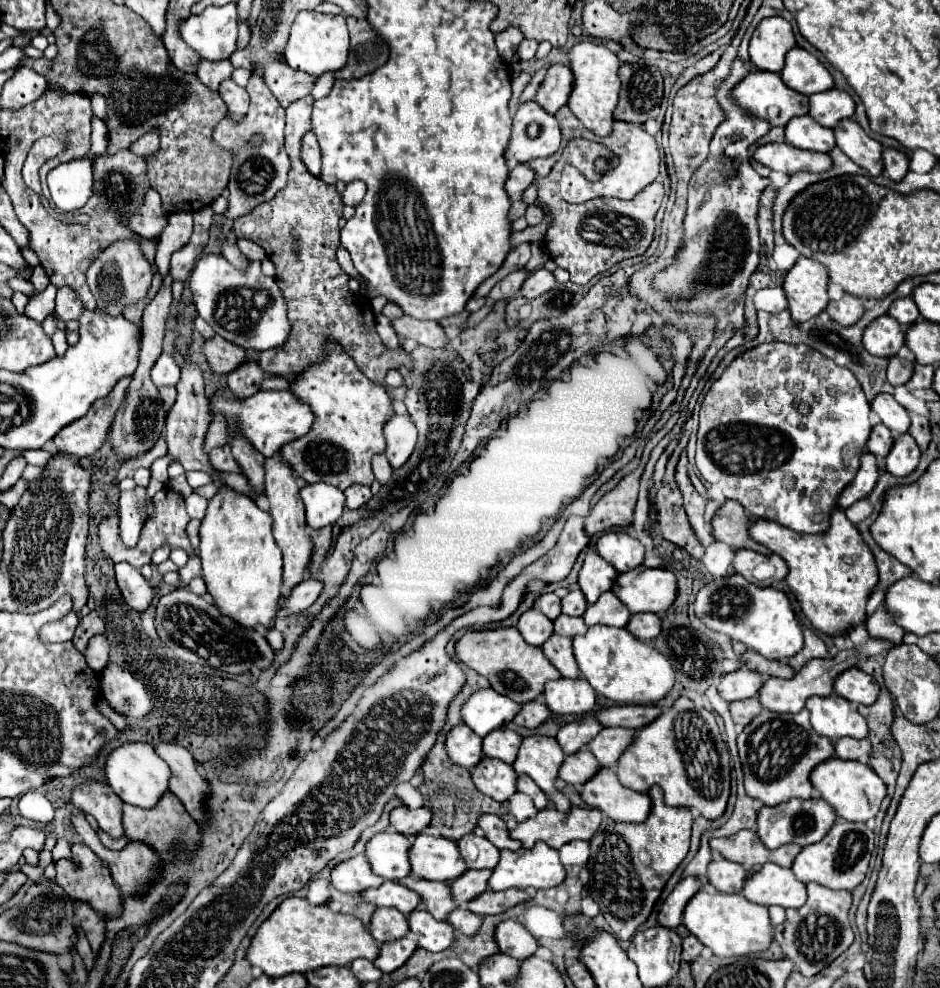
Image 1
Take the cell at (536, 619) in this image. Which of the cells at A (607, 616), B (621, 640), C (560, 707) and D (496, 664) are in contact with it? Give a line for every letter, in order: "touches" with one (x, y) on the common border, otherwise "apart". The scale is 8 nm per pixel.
A: apart
B: apart
C: apart
D: touches (524, 639)

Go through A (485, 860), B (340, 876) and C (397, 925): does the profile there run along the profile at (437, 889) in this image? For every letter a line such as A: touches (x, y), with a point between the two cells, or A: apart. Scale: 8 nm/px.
A: apart
B: apart
C: apart

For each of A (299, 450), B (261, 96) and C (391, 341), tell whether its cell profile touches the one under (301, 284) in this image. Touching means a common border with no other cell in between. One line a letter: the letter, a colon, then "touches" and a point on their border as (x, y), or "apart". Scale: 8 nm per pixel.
A: touches (344, 354)
B: touches (288, 173)
C: touches (380, 338)

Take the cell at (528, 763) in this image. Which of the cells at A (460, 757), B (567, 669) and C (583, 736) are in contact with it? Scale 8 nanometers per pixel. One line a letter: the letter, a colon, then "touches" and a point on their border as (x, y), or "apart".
A: apart
B: apart
C: touches (560, 746)

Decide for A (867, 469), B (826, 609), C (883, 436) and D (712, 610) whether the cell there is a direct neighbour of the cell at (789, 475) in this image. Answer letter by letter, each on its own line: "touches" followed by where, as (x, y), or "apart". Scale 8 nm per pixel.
A: touches (851, 480)
B: touches (798, 531)
C: touches (868, 439)
D: apart

